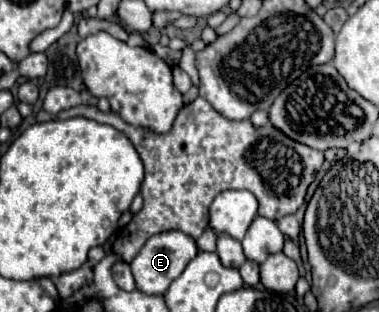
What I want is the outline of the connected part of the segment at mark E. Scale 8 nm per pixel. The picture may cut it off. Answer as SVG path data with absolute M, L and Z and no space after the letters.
M171 230L171 232L161 232L151 236L141 248L141 252L135 256L135 260L131 262L137 288L145 294L165 294L169 284L185 270L189 260L193 260L195 256L197 256L197 244L191 236L183 232Z

